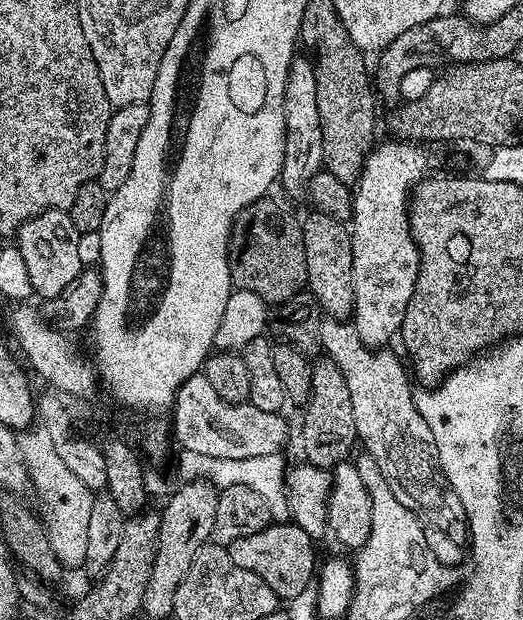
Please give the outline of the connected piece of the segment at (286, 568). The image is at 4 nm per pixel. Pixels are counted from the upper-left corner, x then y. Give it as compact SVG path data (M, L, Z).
M272 522L257 533L233 540L227 549L230 558L234 558L242 570L258 574L258 578L262 578L262 582L274 590L277 598L291 598L313 583L318 568L315 546L313 538L300 525L293 522Z

